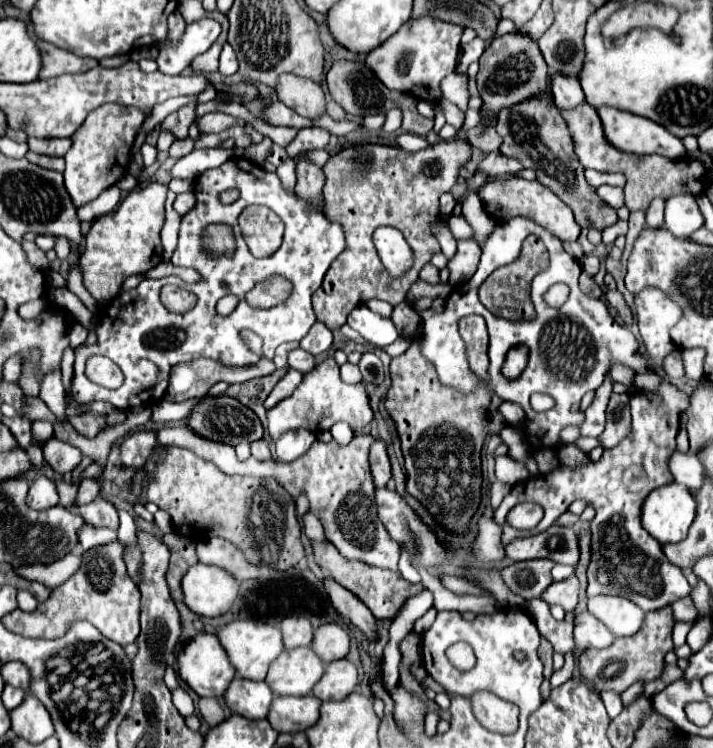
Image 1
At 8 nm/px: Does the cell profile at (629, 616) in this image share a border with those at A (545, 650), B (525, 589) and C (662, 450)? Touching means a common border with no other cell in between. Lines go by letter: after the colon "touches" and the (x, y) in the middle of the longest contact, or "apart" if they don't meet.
A: apart
B: apart
C: touches (622, 597)

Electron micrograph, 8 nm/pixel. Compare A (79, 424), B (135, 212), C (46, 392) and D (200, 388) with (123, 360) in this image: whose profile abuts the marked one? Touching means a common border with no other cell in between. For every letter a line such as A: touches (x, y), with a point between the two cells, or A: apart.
A: touches (75, 415)
B: touches (110, 300)
C: touches (64, 406)
D: touches (211, 360)

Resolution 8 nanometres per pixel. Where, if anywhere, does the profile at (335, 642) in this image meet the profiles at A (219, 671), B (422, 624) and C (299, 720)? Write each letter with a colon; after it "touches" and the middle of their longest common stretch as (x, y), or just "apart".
A: apart
B: apart
C: apart

